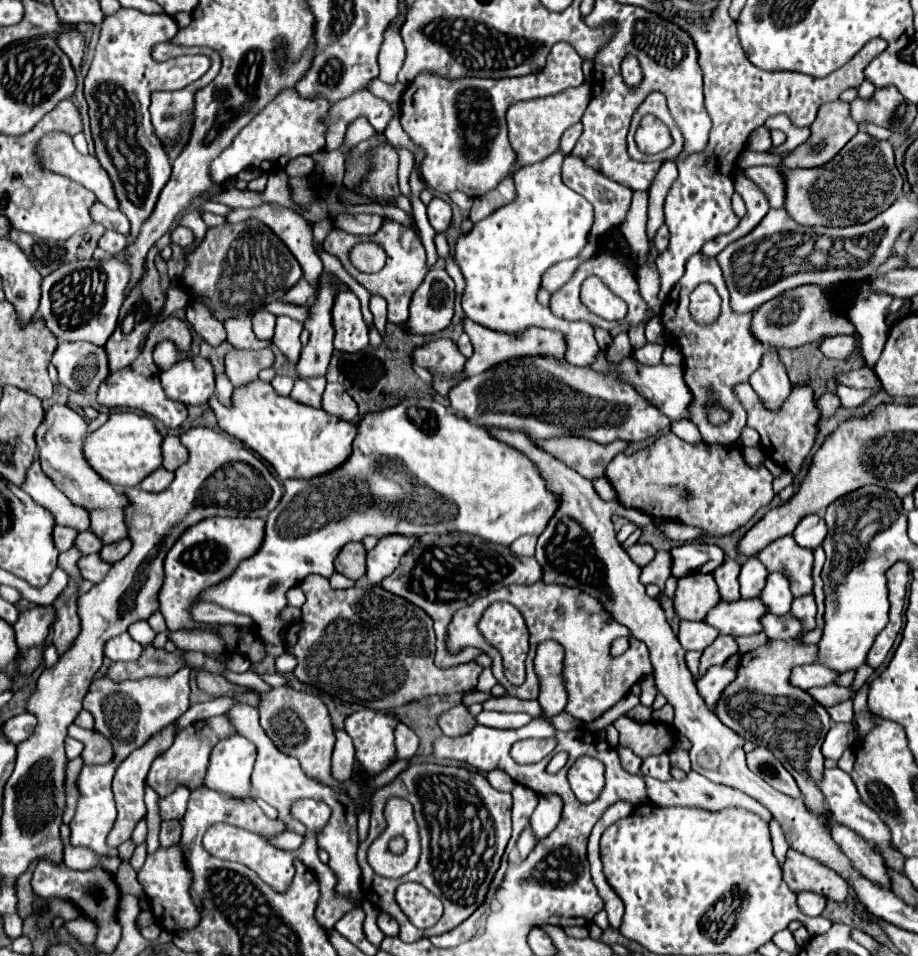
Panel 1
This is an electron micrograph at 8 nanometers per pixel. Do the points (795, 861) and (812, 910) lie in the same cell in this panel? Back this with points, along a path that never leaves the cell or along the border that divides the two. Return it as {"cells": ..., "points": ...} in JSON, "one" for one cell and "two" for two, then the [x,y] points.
{"cells":"two","points":[[797,893],[801,893],[803,891],[812,891],[822,895],[823,897],[826,897],[827,900]]}

